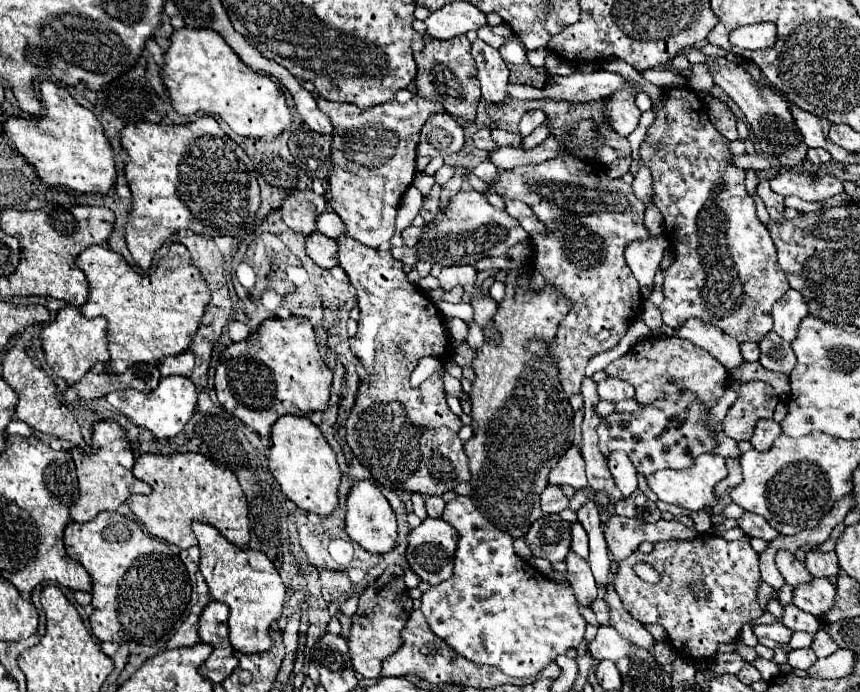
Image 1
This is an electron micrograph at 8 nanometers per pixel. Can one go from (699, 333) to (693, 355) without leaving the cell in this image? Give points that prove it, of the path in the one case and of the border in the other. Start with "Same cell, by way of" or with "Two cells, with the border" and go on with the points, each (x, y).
Two cells, with the border (675, 335), (678, 338), (690, 340), (696, 346), (707, 350), (729, 371)

